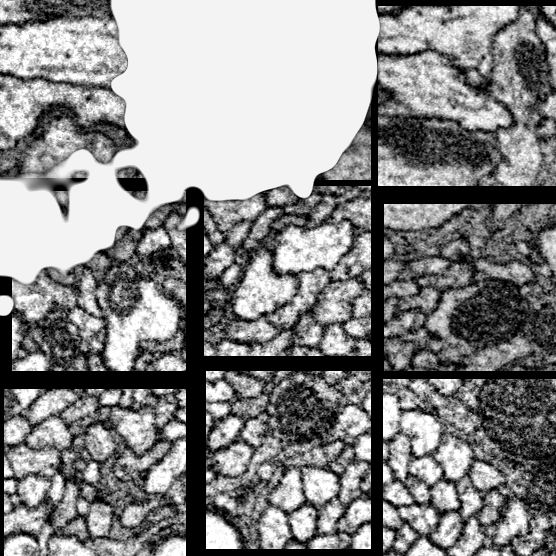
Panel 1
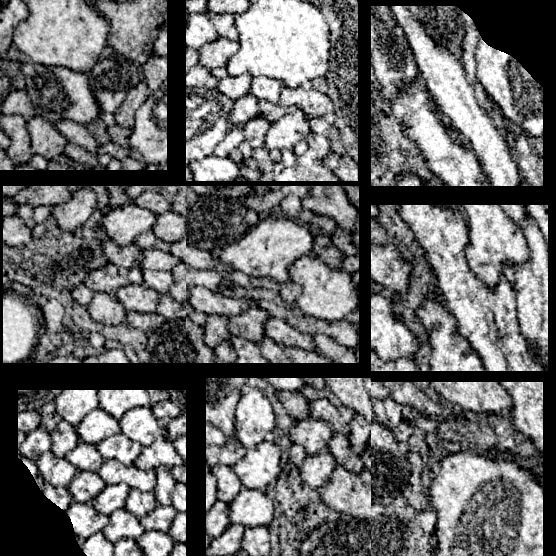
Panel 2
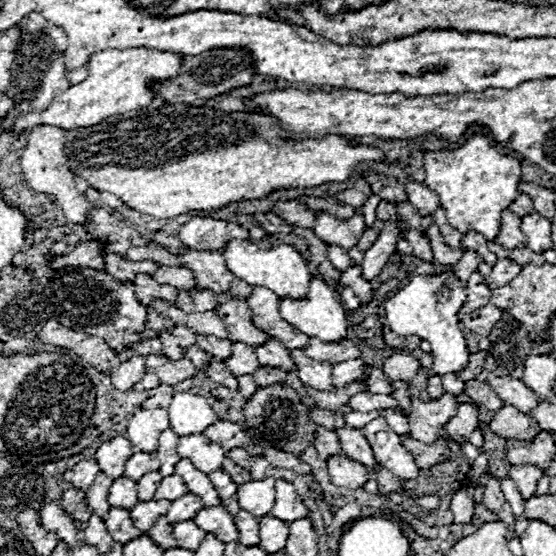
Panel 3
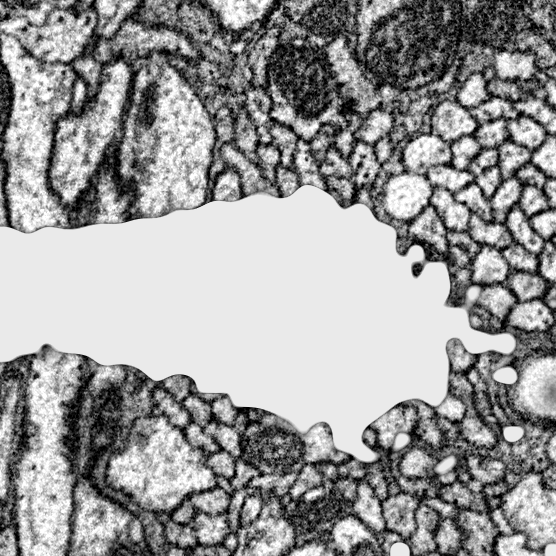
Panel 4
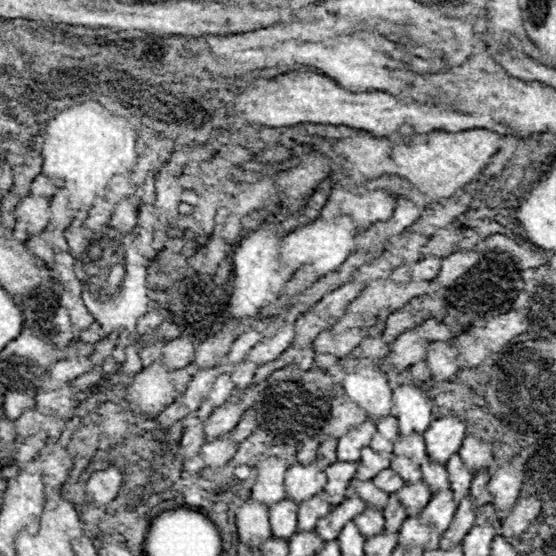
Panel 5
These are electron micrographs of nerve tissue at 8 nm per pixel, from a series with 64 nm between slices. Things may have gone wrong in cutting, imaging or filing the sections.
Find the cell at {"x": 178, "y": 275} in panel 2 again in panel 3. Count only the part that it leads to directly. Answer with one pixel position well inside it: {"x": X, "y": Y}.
{"x": 337, "y": 397}

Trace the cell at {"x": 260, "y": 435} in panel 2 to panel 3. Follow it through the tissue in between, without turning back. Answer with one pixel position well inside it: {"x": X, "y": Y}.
{"x": 188, "y": 413}

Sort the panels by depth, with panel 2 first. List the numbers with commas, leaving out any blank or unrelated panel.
2, 5, 4, 1, 3

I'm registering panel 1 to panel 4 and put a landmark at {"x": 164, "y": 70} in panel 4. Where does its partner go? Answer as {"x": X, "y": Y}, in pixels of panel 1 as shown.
{"x": 487, "y": 160}

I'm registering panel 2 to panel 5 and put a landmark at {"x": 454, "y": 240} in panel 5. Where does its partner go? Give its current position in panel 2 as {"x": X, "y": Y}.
{"x": 390, "y": 419}

